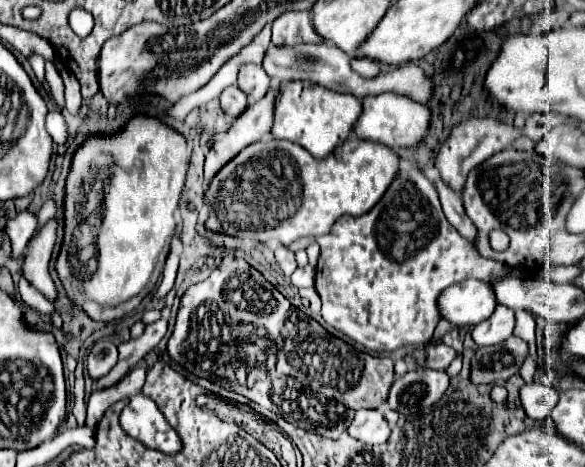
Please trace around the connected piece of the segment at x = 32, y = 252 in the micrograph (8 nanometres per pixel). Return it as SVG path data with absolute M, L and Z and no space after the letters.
M49 221L35 239L31 239L27 251L25 251L25 261L23 261L23 275L29 279L33 287L37 287L49 301L55 299L55 285L49 275L49 259L53 251L53 241L55 241L55 229L57 223Z

